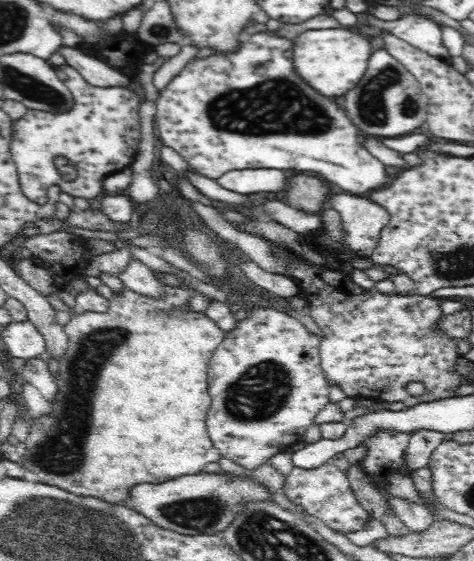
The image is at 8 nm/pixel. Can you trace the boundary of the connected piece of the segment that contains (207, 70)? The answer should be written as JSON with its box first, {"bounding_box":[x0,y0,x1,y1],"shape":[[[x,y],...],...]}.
{"bounding_box":[154,31,387,196],"shape":[[[260,31],[254,35],[246,36],[239,44],[237,50],[229,52],[228,55],[215,55],[206,57],[196,57],[191,60],[183,68],[178,76],[174,76],[167,84],[166,88],[160,89],[158,94],[158,114],[154,118],[154,122],[158,124],[160,136],[165,142],[165,146],[169,146],[179,152],[188,164],[192,164],[200,175],[218,180],[220,176],[224,176],[230,170],[256,170],[260,168],[274,168],[278,170],[292,170],[306,173],[320,173],[318,177],[326,179],[328,183],[336,188],[348,192],[352,195],[364,196],[366,192],[372,188],[378,188],[387,183],[385,165],[377,158],[374,158],[361,143],[363,135],[359,132],[358,127],[350,122],[350,118],[346,116],[344,108],[328,98],[322,96],[320,92],[314,92],[314,88],[310,88],[310,84],[306,84],[304,80],[298,80],[298,76],[294,76],[294,68],[290,68],[290,48],[294,46],[294,41],[284,35],[278,35],[274,31]]]}

